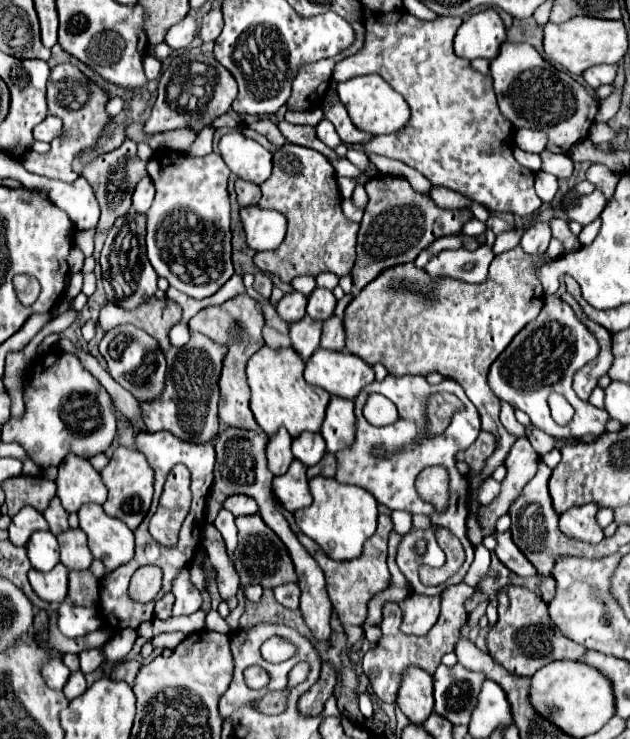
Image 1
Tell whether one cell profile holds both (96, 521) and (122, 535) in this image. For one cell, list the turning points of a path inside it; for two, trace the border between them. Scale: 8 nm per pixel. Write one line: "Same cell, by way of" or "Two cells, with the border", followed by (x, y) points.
Same cell, by way of (111, 523)

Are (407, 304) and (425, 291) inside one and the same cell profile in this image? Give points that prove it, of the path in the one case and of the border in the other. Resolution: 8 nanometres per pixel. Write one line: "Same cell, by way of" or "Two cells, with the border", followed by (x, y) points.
Same cell, by way of (417, 299)

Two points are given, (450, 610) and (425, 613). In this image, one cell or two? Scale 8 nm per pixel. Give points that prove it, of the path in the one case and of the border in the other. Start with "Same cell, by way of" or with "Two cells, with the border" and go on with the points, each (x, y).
Two cells, with the border (399, 605), (403, 614), (402, 632), (409, 635), (425, 636), (427, 633), (430, 633), (430, 630), (439, 620), (440, 596)

